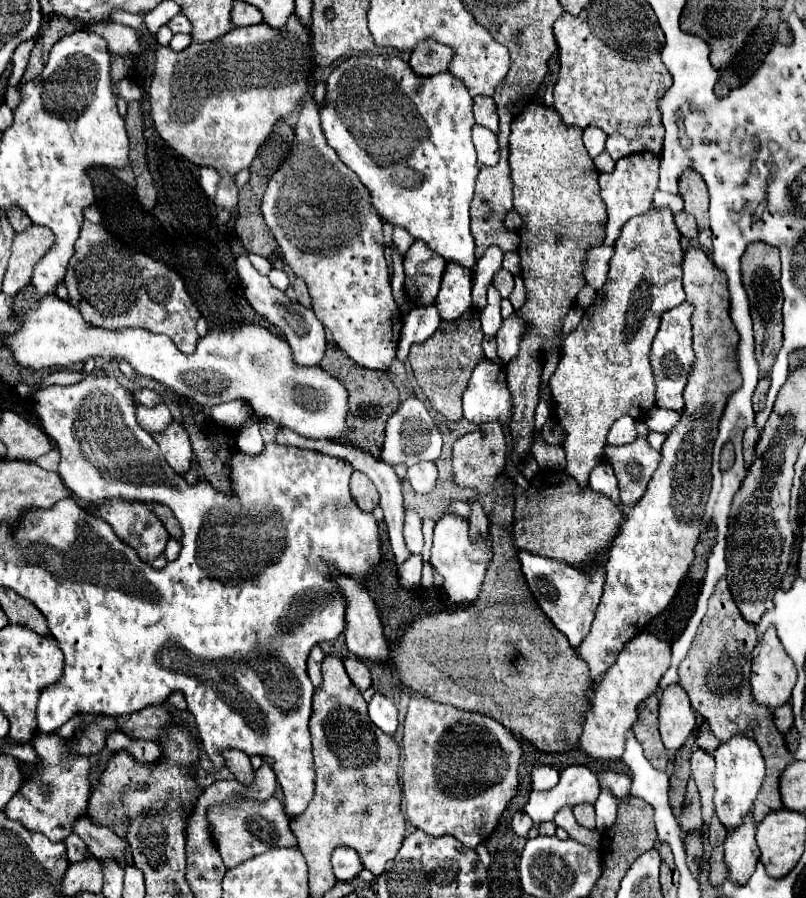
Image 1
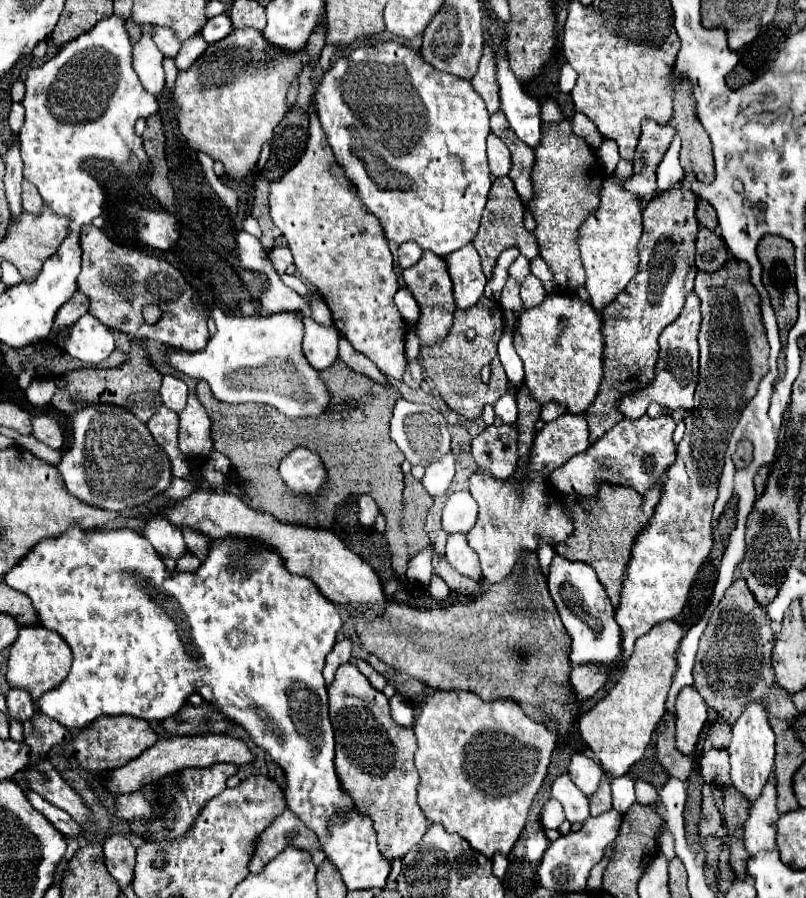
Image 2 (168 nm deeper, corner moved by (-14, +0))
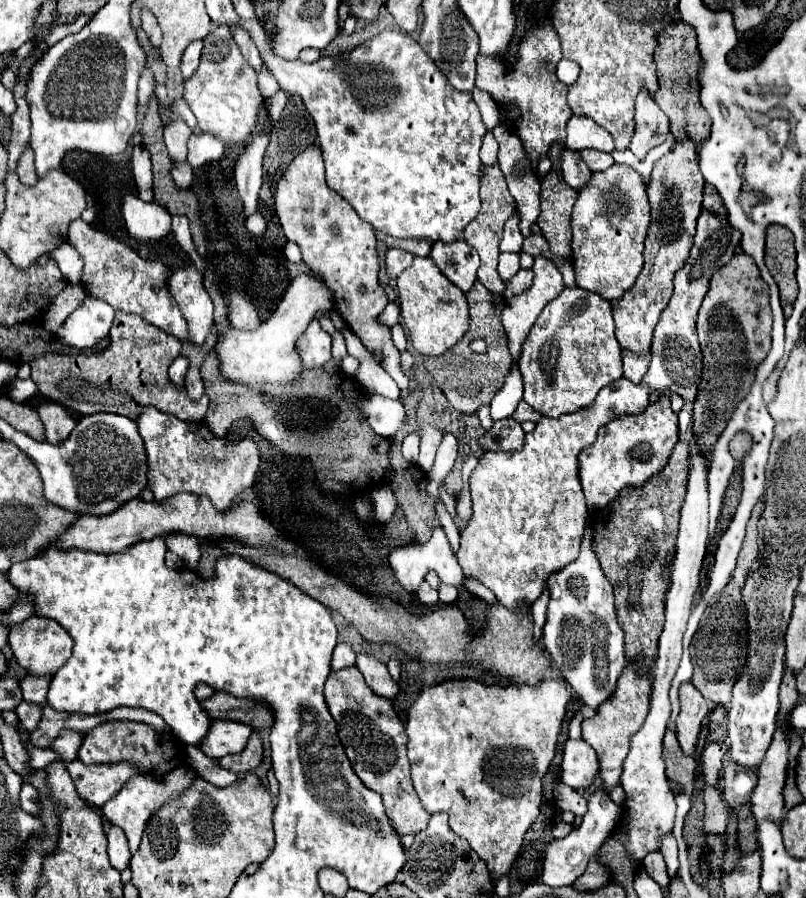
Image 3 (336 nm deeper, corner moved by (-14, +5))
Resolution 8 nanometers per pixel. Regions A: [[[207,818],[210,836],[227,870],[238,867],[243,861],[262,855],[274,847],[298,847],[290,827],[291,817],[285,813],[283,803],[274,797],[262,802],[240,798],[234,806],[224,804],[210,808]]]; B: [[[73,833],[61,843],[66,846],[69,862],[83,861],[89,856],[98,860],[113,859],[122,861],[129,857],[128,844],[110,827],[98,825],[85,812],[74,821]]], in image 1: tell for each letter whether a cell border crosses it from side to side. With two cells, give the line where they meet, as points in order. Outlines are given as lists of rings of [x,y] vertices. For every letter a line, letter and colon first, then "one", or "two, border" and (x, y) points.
A: one
B: two, border (73, 831), (86, 845), (91, 855)

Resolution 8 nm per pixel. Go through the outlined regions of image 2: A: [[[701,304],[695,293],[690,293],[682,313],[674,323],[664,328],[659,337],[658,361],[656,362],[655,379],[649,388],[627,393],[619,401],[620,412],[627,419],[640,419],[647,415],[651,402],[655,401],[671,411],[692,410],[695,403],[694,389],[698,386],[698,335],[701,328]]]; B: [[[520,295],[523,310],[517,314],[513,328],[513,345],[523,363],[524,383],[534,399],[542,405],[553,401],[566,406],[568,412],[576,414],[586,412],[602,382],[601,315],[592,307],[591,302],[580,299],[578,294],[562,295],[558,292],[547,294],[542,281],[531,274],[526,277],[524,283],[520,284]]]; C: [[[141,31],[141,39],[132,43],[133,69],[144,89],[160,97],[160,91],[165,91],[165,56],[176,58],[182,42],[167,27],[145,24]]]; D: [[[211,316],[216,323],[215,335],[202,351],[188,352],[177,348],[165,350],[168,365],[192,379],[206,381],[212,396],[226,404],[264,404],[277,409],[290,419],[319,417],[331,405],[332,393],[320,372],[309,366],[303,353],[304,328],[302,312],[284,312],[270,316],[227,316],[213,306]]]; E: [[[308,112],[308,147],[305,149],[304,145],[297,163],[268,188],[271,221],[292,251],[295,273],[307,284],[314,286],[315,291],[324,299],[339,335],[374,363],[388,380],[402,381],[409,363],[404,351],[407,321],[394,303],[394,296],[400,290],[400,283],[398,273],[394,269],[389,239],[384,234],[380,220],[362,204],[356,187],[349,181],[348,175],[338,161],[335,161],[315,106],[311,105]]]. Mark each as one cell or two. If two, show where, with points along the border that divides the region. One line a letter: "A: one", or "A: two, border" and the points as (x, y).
A: one
B: two, border (547, 294), (536, 306), (523, 308)
C: two, border (155, 26), (152, 32), (152, 40), (165, 55)
D: one
E: one

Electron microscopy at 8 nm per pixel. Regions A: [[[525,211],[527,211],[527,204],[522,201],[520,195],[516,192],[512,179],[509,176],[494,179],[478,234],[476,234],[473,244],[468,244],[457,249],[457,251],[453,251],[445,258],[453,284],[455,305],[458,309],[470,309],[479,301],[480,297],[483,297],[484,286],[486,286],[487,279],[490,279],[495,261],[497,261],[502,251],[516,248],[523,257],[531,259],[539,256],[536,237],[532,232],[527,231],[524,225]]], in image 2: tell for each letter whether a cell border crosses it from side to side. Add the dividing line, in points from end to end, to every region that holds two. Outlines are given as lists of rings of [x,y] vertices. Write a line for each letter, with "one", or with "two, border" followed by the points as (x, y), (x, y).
A: two, border (473, 243), (473, 247), (479, 255), (480, 266), (486, 279)

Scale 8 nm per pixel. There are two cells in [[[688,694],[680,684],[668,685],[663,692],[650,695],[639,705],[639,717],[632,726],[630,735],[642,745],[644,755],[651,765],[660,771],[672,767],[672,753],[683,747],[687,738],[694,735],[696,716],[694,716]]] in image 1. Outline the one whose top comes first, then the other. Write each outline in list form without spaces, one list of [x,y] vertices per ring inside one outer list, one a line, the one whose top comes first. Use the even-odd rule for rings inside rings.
[[[680,684],[668,685],[659,693],[659,732],[669,753],[675,753],[694,735],[694,714],[688,694]]]
[[[659,695],[647,697],[639,705],[639,717],[632,726],[630,735],[642,745],[644,755],[651,765],[660,771],[672,767],[672,753],[669,753],[662,742],[659,732]]]

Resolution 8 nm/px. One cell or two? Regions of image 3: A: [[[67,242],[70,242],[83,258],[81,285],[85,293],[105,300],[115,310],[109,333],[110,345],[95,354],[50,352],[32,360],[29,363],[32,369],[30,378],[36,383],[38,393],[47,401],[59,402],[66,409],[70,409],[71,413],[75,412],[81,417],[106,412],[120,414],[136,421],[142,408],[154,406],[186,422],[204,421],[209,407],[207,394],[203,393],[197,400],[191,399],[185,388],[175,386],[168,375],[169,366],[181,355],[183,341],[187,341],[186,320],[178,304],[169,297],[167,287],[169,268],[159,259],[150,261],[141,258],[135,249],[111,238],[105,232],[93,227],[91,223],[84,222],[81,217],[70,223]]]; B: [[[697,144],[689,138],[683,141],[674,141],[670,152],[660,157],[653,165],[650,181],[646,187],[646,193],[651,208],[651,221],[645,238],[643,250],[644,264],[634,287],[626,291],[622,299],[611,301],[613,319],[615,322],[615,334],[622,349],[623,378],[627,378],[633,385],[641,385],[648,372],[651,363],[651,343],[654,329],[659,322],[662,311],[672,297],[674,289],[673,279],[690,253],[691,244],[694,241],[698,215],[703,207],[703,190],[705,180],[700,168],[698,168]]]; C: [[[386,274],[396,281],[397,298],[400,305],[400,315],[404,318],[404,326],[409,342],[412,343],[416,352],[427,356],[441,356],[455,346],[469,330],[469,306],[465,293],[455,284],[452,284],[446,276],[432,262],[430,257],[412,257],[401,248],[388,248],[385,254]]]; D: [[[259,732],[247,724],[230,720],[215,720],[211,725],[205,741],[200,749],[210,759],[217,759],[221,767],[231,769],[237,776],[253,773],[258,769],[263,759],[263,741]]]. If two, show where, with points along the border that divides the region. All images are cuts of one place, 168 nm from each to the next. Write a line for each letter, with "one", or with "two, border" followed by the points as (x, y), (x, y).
A: two, border (115, 311), (122, 310), (135, 313), (153, 325), (172, 335), (176, 335), (182, 341)
B: two, border (623, 349), (628, 348), (640, 354), (650, 353)
C: two, border (414, 257), (411, 264), (394, 280)
D: two, border (253, 730), (240, 752), (223, 755), (217, 759)

